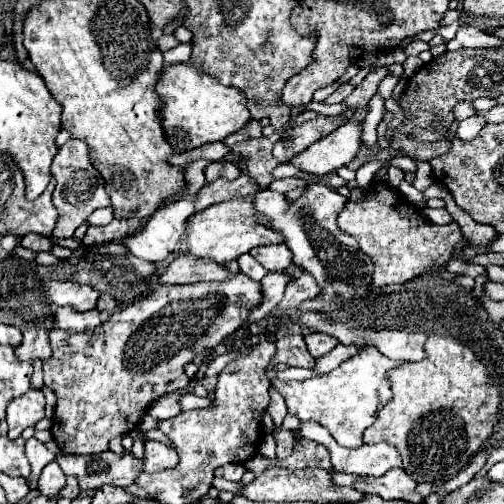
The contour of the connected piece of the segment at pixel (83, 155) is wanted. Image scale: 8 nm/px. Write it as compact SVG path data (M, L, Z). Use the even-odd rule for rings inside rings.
M71 138L59 148L59 152L57 152L57 156L51 164L51 174L57 180L57 186L55 186L55 192L53 192L53 204L59 210L59 220L57 220L57 226L55 226L51 236L71 238L75 228L81 226L93 210L111 206L111 200L105 192L105 182L103 182L101 174L91 166L87 144L83 140Z

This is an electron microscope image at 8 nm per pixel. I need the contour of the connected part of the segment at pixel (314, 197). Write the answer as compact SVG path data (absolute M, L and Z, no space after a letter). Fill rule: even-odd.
M311 184L301 198L287 200L287 196L273 190L259 190L253 196L253 208L257 214L265 216L269 222L267 228L279 232L293 252L293 262L303 272L311 274L321 286L321 294L309 298L299 304L299 310L327 310L327 306L335 304L335 292L343 298L343 304L351 304L367 296L371 288L373 260L365 252L359 250L359 244L347 232L341 232L337 226L337 216L343 210L347 200L333 188L325 184Z

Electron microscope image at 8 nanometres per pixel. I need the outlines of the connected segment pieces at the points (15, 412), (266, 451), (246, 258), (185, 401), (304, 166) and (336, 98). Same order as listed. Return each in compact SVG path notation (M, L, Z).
M29 390L23 396L11 400L7 408L9 438L19 438L27 426L35 426L45 418L45 396L41 390Z
M267 434L259 448L259 453L269 459L276 457L276 441L273 434Z
M249 254L239 256L237 262L239 262L239 270L241 270L243 274L247 274L249 278L253 278L255 282L259 282L259 280L267 274L267 270L263 270L263 268L253 260L253 256L249 256Z
M185 394L179 398L179 406L181 406L181 410L195 410L195 408L207 408L207 406L211 406L211 402L207 398L199 398L195 394Z
M347 120L335 132L321 138L319 142L311 144L305 152L295 156L291 164L299 166L305 174L325 176L335 172L337 168L349 164L359 148L361 148L361 134L363 134L363 120Z
M343 84L343 86L339 86L327 100L325 100L325 104L335 104L335 102L343 102L351 92L353 92L353 84Z

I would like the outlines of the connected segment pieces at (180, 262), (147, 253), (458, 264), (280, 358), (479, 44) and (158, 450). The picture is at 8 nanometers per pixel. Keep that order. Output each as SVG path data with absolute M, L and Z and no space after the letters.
M177 256L163 274L159 274L159 284L197 284L203 280L227 280L233 274L225 266L211 260L195 260L195 256Z
M193 200L171 202L159 208L149 218L141 234L133 238L125 238L123 244L137 258L143 258L149 262L161 262L167 258L167 254L175 250L175 244L183 232L183 224L191 214L195 214Z
M465 239L463 246L457 247L453 256L446 265L446 270L450 273L463 274L475 278L477 274L485 274L485 268L483 266L471 266L471 264L464 262L460 259L460 254L463 247L469 245L469 241Z
M302 334L279 338L275 344L277 354L275 354L273 362L270 362L269 366L267 366L266 373L279 364L279 362L283 362L287 366L297 366L297 368L313 368L315 366L313 356L305 348L305 340Z
M461 26L453 40L447 42L447 50L461 50L461 48L489 48L499 46L501 40L497 36L491 36L479 28L473 26Z
M159 440L145 442L145 472L159 472L167 468L175 468L177 464L177 450L167 446Z

